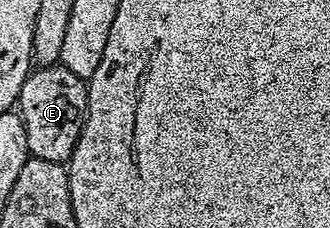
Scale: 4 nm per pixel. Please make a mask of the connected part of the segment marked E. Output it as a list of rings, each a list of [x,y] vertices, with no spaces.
[[[61,64],[45,65],[31,71],[18,96],[18,113],[25,124],[31,155],[38,160],[67,163],[79,140],[87,112],[87,81],[82,80]]]

